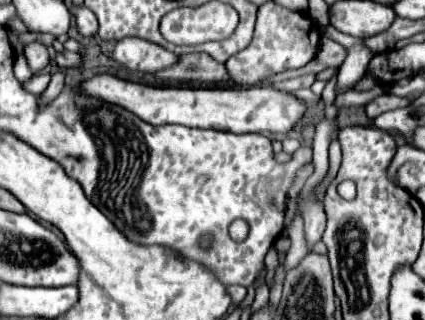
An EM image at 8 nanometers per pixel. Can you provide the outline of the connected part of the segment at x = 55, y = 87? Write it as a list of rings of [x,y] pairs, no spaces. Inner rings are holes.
[[[55,74],[55,78],[51,80],[51,84],[49,84],[49,88],[41,94],[41,104],[45,104],[45,102],[49,102],[49,100],[53,100],[59,92],[61,92],[61,88],[63,88],[63,80],[65,80],[65,74]]]

